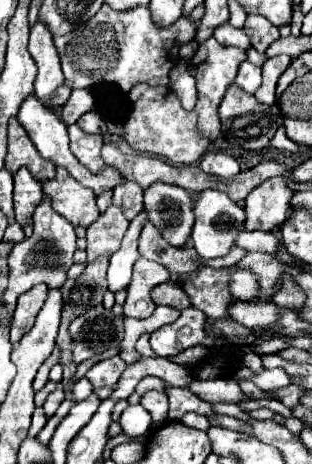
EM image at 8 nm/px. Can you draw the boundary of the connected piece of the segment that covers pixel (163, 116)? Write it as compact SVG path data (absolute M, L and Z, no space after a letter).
M137 84L129 92L129 100L133 110L123 124L123 140L133 150L163 156L175 164L193 164L209 150L209 142L197 132L197 114L183 110L181 102L169 88Z

